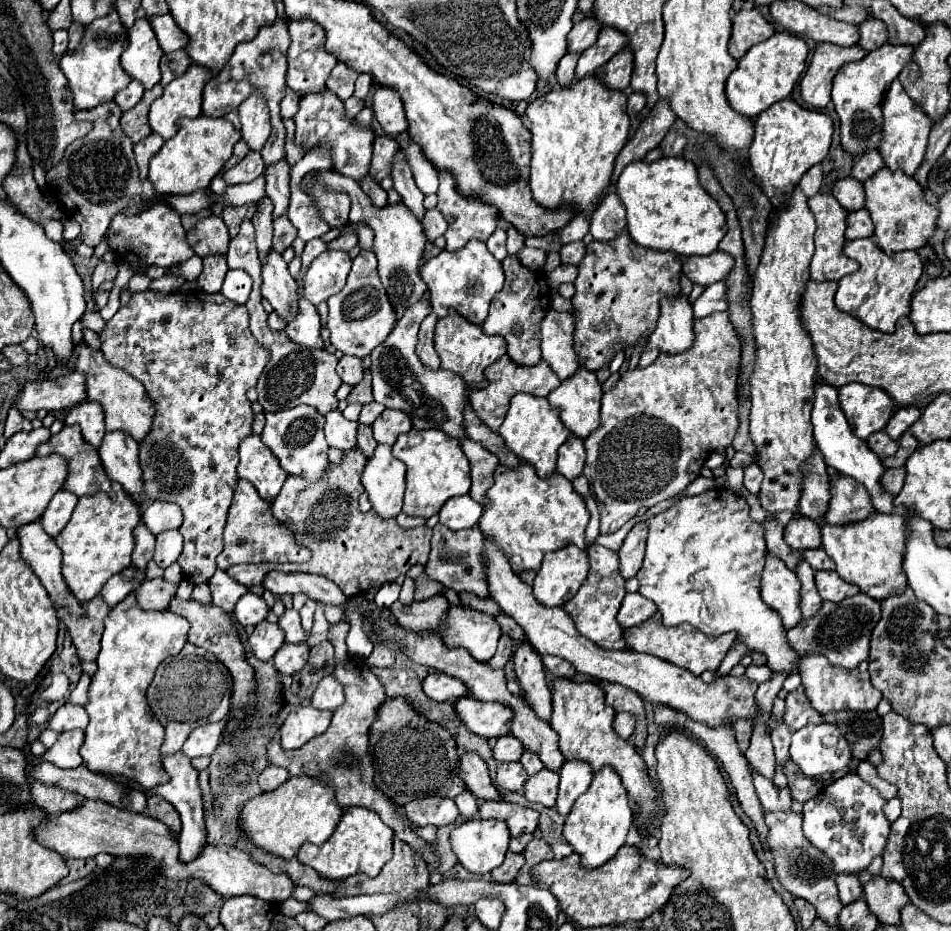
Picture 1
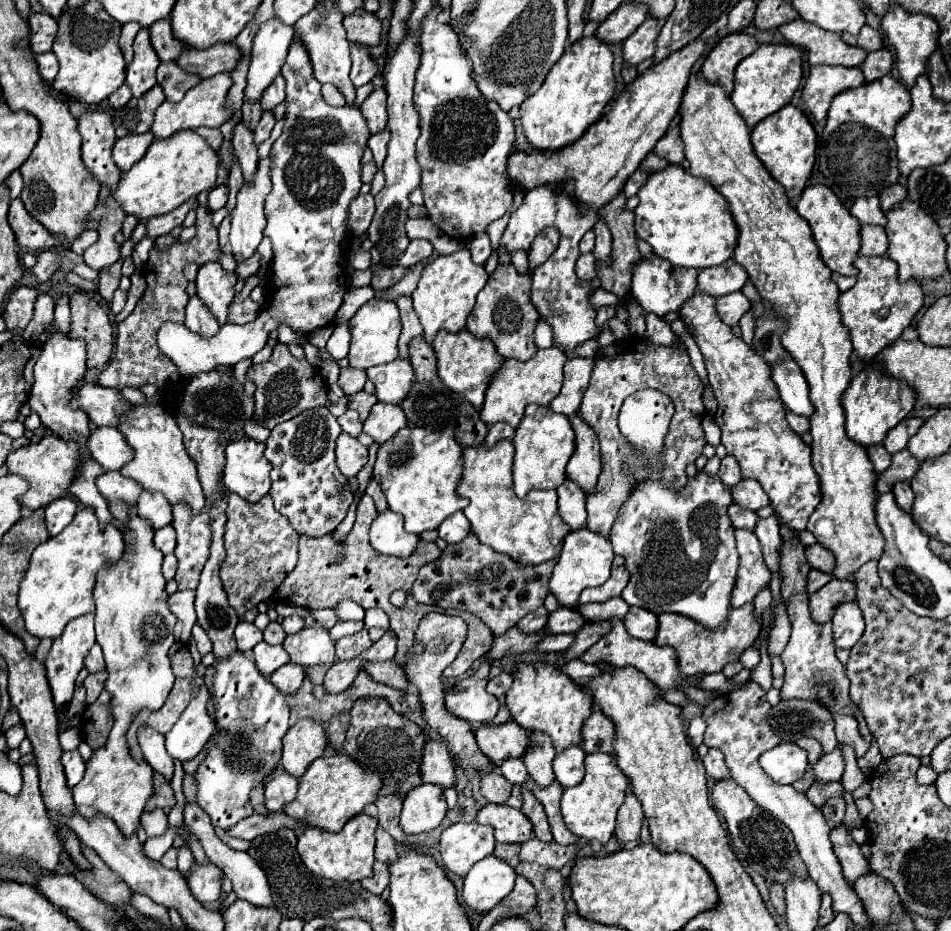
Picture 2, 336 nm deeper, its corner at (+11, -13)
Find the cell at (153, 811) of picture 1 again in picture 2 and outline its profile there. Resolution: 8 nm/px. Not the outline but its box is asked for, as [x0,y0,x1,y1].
[146,772,176,812]

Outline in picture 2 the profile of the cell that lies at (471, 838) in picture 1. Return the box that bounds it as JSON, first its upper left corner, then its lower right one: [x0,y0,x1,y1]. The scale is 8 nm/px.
[438,822,494,876]

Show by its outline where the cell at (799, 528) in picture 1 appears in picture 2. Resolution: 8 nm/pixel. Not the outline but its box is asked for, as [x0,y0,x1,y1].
[806,544,836,574]

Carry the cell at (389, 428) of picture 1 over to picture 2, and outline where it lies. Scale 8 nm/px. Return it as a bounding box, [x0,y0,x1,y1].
[364,402,406,442]

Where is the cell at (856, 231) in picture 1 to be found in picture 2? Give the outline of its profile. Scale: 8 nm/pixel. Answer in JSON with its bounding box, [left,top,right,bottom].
[862,226,888,256]

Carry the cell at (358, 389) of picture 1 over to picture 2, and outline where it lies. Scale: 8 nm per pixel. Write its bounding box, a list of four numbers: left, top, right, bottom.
[348,392,378,422]

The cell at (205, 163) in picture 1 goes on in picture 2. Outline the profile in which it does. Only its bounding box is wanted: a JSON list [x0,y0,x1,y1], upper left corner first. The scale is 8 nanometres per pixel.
[112,132,218,220]

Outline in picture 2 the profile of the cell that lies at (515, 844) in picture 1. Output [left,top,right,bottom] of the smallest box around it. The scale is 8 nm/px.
[494,844,520,868]

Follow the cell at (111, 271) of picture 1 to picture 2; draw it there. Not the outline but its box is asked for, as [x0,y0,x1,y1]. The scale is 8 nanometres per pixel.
[98,260,122,302]

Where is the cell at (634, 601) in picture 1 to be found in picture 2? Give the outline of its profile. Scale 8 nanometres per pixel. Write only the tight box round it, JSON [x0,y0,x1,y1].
[624,608,658,640]

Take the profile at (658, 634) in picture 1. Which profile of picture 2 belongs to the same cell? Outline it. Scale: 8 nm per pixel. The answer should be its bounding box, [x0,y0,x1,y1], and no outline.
[654,604,762,676]

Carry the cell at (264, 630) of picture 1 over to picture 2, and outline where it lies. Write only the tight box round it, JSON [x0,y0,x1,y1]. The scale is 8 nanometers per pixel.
[254,642,290,676]

